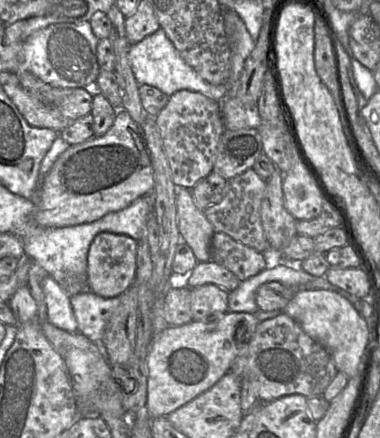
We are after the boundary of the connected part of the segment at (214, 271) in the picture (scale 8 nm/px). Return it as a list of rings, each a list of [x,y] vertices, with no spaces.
[[[210,260],[198,263],[190,272],[187,281],[187,287],[190,289],[205,284],[217,285],[229,293],[239,286],[240,281],[231,271]]]

